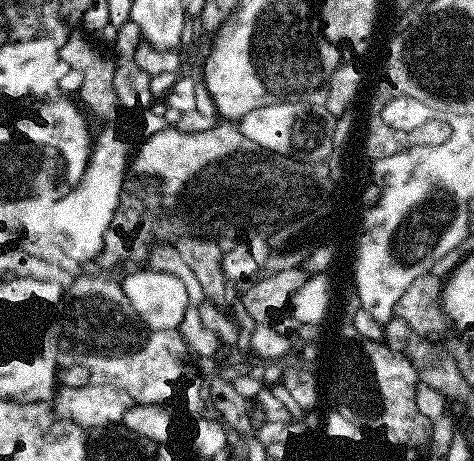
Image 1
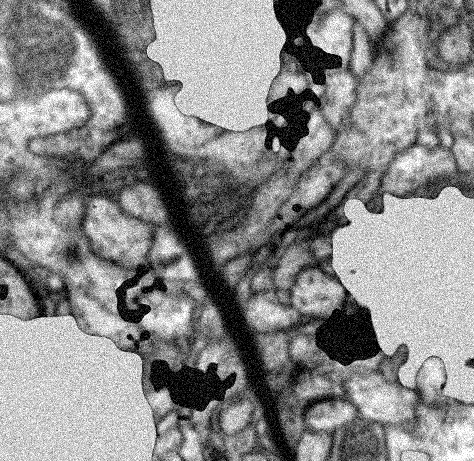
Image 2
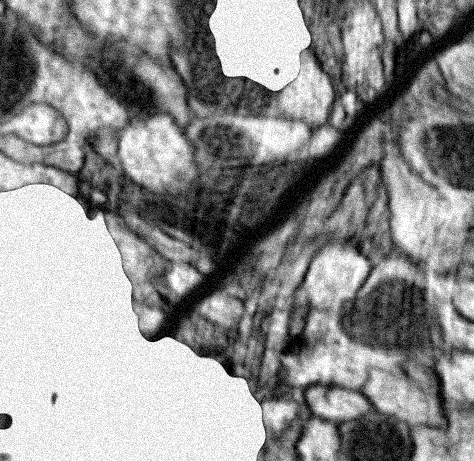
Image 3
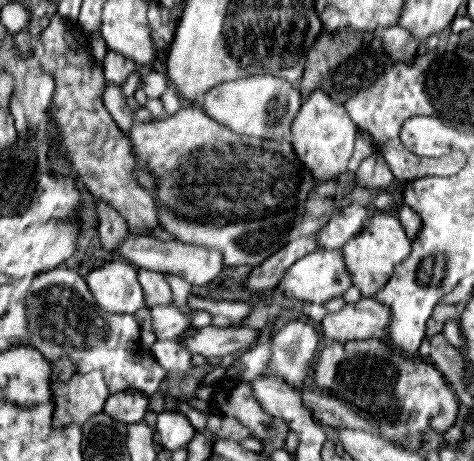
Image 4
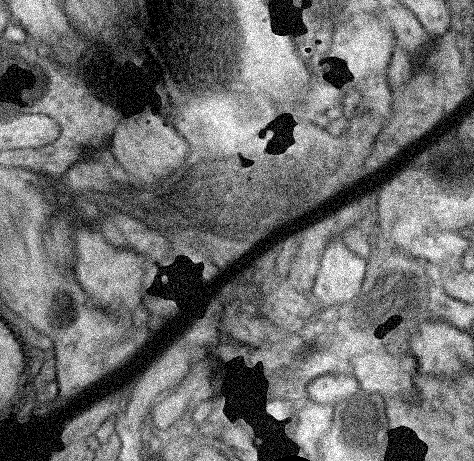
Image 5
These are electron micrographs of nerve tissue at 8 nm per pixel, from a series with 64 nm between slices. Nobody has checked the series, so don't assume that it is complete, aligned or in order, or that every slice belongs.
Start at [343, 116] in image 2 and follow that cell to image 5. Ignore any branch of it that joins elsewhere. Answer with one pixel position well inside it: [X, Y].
[375, 94]

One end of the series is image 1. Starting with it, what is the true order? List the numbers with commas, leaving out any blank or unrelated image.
1, 3, 4, 5, 2

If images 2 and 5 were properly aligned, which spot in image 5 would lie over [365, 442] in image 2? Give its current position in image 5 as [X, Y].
[365, 409]

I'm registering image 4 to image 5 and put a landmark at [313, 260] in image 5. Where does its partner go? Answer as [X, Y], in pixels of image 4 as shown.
[142, 272]

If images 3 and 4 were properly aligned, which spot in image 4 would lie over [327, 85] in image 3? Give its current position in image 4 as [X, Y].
[173, 58]

